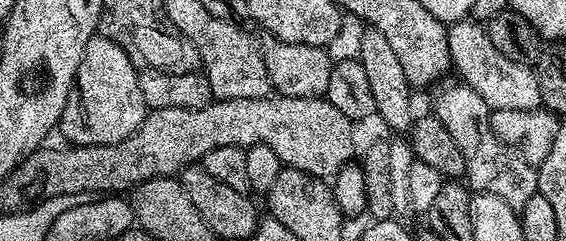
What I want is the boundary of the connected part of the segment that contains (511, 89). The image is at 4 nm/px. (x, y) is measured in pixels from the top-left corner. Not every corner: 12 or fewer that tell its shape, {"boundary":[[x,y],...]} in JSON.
{"boundary":[[468,17],[447,27],[454,74],[492,111],[533,111],[534,70]]}

